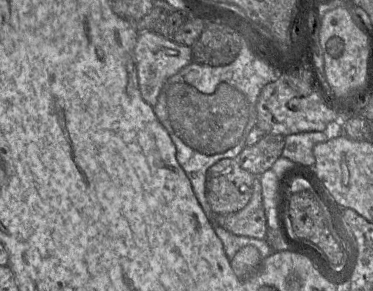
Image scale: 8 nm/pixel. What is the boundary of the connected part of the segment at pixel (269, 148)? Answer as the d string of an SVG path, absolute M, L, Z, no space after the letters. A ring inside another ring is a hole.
M265 134L255 145L245 147L234 160L242 169L260 176L271 170L272 165L280 158L283 147L283 136Z

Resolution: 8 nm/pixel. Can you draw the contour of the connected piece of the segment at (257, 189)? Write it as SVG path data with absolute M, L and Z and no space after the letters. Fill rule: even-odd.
M259 177L253 182L253 193L249 203L236 213L215 216L215 222L233 235L265 240L266 217Z

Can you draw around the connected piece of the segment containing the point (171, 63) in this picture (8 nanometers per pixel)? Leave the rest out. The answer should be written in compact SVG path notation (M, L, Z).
M155 32L138 34L134 55L140 93L143 100L151 107L157 104L158 96L167 79L192 62L190 46L177 44L172 39L166 39Z

